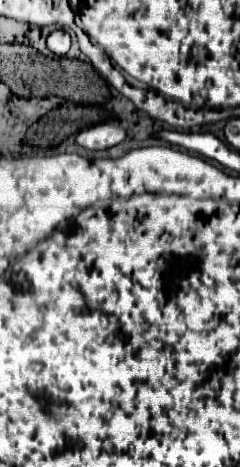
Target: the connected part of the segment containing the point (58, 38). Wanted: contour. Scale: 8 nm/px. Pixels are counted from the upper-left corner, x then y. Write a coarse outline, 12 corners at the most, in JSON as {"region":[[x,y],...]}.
{"region":[[53,31],[47,37],[49,51],[67,55],[71,37],[65,31]]}

